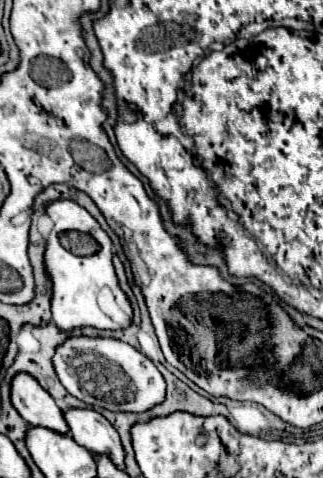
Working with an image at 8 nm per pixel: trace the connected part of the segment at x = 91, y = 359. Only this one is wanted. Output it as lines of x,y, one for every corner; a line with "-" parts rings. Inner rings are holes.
89,336
69,338
61,346
57,346
53,362
57,376
61,384
67,388
67,392
89,406
99,406
111,412
143,414
161,404
161,400
165,400
165,378
147,356
143,356
127,342

